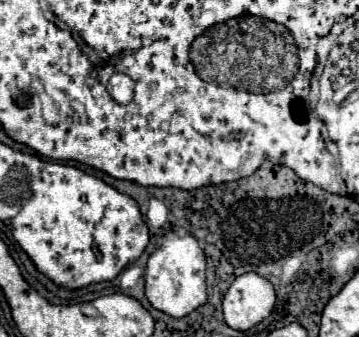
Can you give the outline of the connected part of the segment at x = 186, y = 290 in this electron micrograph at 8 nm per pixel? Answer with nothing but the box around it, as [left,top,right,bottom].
[145,233,207,319]

